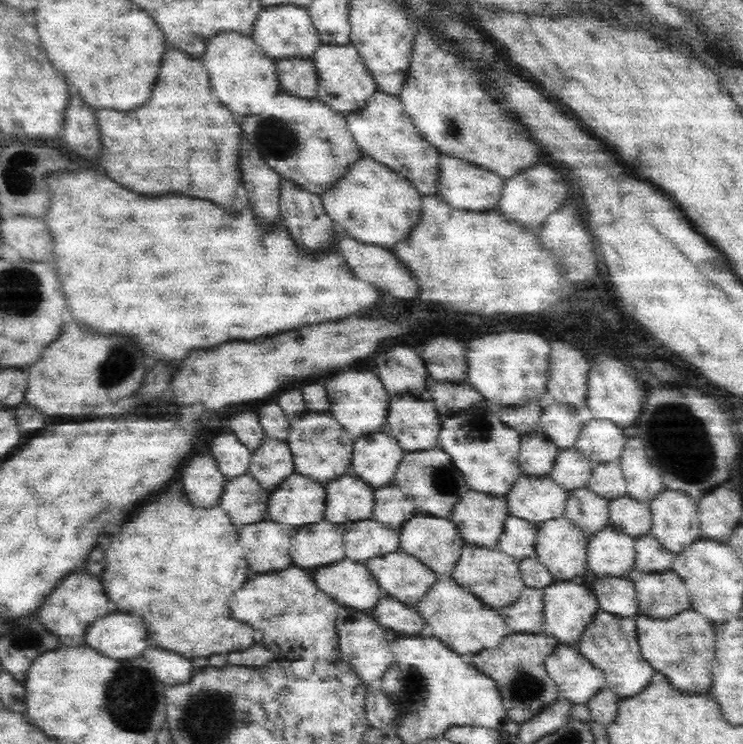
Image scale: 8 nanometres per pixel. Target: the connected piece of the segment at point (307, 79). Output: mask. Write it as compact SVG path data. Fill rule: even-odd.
M313 56L281 58L277 62L277 69L284 92L304 98L314 98L322 94L319 70Z

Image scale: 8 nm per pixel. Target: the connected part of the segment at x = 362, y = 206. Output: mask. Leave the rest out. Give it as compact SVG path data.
M366 153L361 161L350 166L341 180L321 197L327 213L349 236L371 245L393 248L397 242L404 242L410 238L415 226L422 220L425 195L418 190L418 187L409 178L402 176L391 166Z

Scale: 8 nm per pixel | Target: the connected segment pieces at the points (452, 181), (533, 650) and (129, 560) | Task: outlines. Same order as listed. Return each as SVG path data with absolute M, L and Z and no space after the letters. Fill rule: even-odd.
M445 153L442 155L441 168L441 188L438 193L450 204L474 210L500 206L510 176L504 176L483 164L466 161L464 158L457 158Z
M510 631L503 638L500 644L490 650L482 649L478 654L466 654L462 658L474 664L482 674L494 679L508 718L522 724L532 720L545 708L562 698L558 685L549 676L545 667L545 658L554 654L562 643L542 632L530 634Z
M181 481L172 482L164 491L161 491L158 496L154 496L150 504L146 504L130 522L126 522L122 528L120 528L120 534L114 534L112 536L112 542L110 542L110 548L106 550L106 568L102 572L102 582L104 584L104 592L108 598L112 598L120 610L126 610L126 612L136 612L144 618L144 624L148 628L148 644L150 646L160 646L160 648L166 648L166 650L174 650L186 658L202 658L202 656L210 656L210 654L222 654L222 652L232 652L232 650L244 650L248 646L254 644L254 628L252 626L246 626L244 622L232 622L230 618L222 618L222 616L216 616L212 620L206 620L206 618L200 618L196 608L200 604L204 604L202 600L202 592L210 592L210 590L216 590L218 582L240 582L238 586L242 586L246 580L248 580L248 562L244 558L244 552L238 544L238 532L236 532L236 526L230 522L230 518L226 516L226 512L218 506L218 508L210 508L210 510L200 510L196 506L192 506L192 502L186 498L186 491Z

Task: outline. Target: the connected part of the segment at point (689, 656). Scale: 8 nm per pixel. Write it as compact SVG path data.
M694 609L668 620L636 617L639 648L656 671L663 672L676 687L692 694L706 694L712 684L715 660L715 625Z

